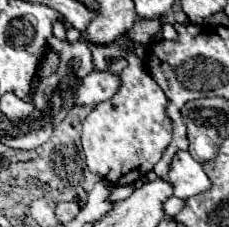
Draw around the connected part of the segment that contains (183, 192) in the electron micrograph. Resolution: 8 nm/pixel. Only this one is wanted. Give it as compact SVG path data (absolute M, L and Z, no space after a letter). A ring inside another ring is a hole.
M178 152L176 154L176 158L172 160L172 168L164 176L164 180L174 186L174 196L184 198L184 200L212 188L212 182L206 176L202 164L196 162L190 156L190 152Z

